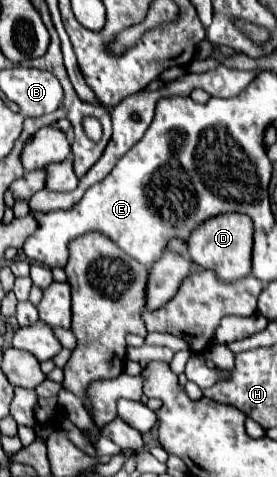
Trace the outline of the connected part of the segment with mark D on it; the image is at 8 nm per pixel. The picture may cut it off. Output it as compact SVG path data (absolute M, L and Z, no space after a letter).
M225 213L201 223L189 237L191 259L213 271L221 281L233 283L251 275L251 249L253 249L253 221L241 213Z

